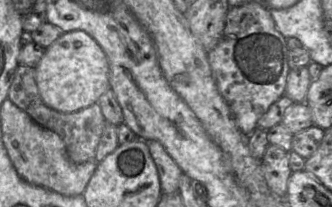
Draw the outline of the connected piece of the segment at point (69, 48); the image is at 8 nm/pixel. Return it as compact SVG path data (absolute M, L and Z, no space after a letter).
M81 30L62 33L48 48L36 69L36 85L46 106L72 113L98 102L109 88L109 63L99 44Z

